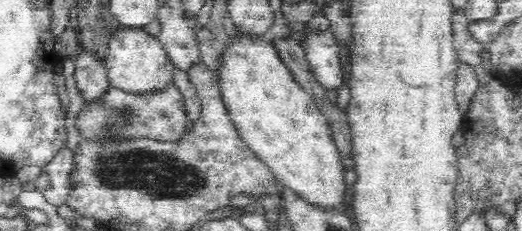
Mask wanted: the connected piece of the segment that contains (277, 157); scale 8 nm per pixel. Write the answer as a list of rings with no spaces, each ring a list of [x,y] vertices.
[[[238,35],[238,41],[222,54],[224,59],[218,76],[221,79],[226,109],[246,146],[268,167],[276,184],[284,190],[292,191],[300,200],[316,209],[330,211],[344,207],[347,168],[334,141],[329,119],[320,111],[320,105],[314,98],[294,81],[288,68],[280,63],[281,59],[276,55],[275,49],[272,49],[268,38],[250,39]]]

